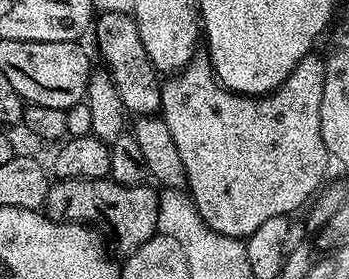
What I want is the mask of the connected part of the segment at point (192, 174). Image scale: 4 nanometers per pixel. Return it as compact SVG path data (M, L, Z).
M314 52L307 54L300 64L296 64L284 84L261 96L234 94L227 90L214 77L206 56L194 57L177 74L162 82L160 117L168 124L172 140L176 140L176 152L180 152L184 164L190 199L202 219L216 232L245 240L264 224L264 220L272 220L272 216L281 214L293 215L294 210L311 201L310 194L319 193L318 185L332 159L320 132L320 100L324 100L326 60L316 55Z

